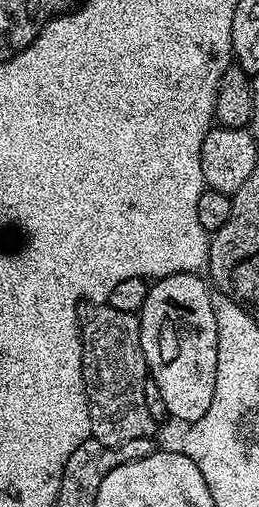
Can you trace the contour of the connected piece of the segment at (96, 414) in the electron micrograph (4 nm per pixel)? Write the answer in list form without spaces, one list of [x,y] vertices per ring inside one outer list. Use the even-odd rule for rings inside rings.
[[[102,304],[81,327],[83,348],[83,382],[90,403],[93,441],[105,446],[119,446],[132,440],[151,437],[155,432],[154,417],[144,404],[144,384],[148,380],[146,357],[140,344],[138,314],[120,312]]]

